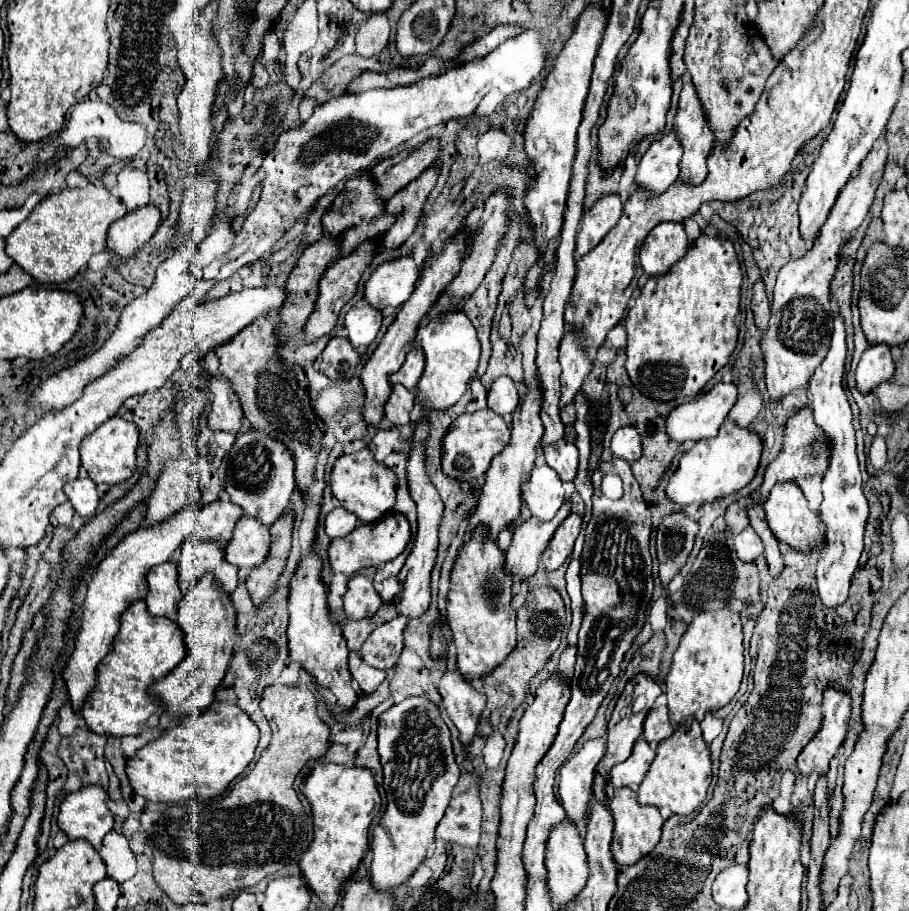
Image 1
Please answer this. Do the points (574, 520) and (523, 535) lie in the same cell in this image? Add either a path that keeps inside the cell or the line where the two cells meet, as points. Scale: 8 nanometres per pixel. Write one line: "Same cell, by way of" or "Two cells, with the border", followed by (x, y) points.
Two cells, with the border (540, 569), (543, 551), (548, 547), (549, 541), (555, 534), (557, 527), (569, 516), (570, 512)

